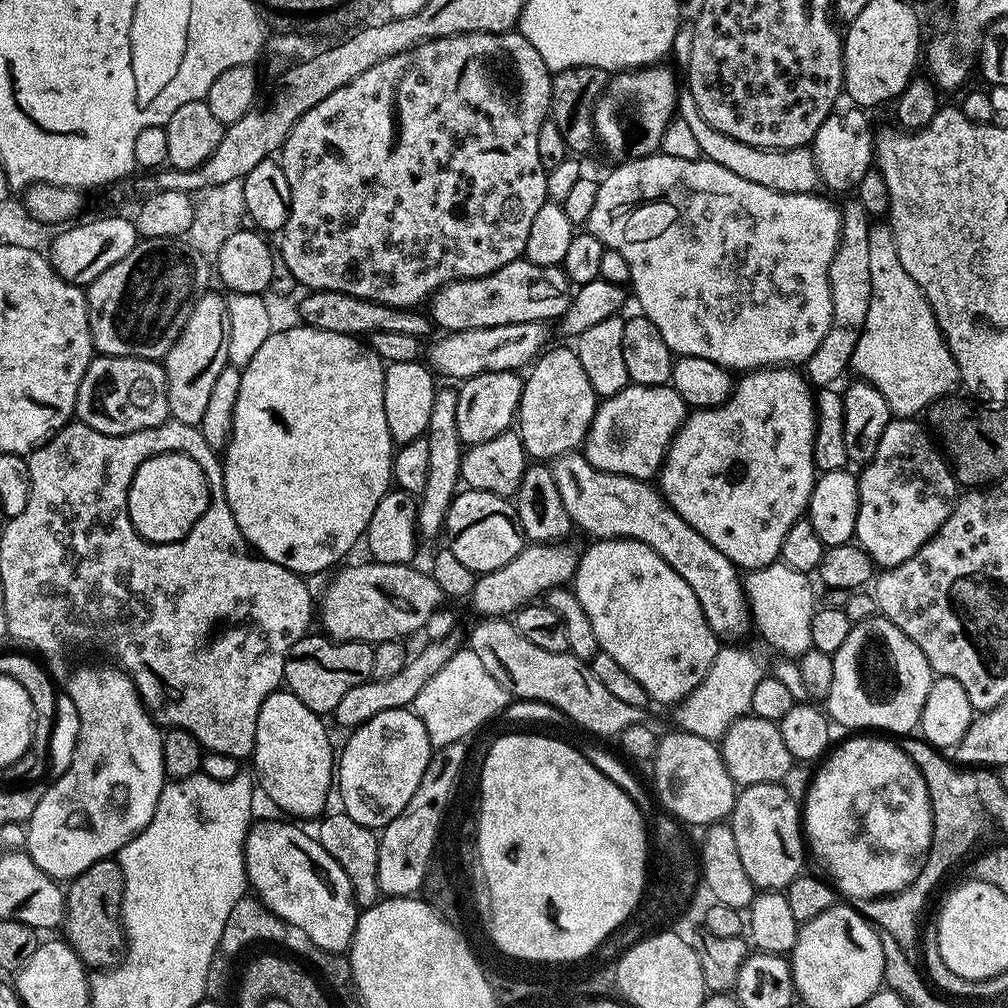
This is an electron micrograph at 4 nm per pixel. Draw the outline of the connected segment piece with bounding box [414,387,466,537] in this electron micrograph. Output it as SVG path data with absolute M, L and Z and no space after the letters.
M441 387L434 398L434 410L430 410L430 426L426 433L430 446L430 470L424 491L419 493L418 507L414 512L416 527L421 537L441 535L444 532L444 523L448 517L452 499L456 497L458 485L461 483L460 463L466 448L458 434L458 398L459 394L455 387Z

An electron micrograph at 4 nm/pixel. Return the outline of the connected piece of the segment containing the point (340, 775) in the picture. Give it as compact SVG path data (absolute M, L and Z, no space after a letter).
M410 708L380 711L374 718L353 729L349 736L336 762L336 794L340 796L341 809L358 825L382 830L406 808L406 803L414 796L434 747L422 720Z

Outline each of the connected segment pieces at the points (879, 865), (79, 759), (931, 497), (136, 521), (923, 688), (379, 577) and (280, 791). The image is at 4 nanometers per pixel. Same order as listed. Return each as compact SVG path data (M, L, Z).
M880 734L853 736L853 740L837 743L823 757L804 804L802 800L802 831L807 851L824 863L827 879L837 893L859 902L900 892L918 878L932 846L933 822L925 779L899 743Z
M119 666L112 668L84 668L81 672L76 672L68 680L68 696L72 699L72 704L76 707L76 720L80 725L76 728L76 749L72 752L72 761L68 764L68 769L48 784L46 794L34 809L33 816L27 820L26 829L28 829L28 845L26 851L29 858L38 866L38 870L45 872L47 876L52 877L57 882L71 882L80 876L87 868L94 866L94 862L107 860L115 857L122 846L126 846L137 836L143 828L148 825L150 818L154 818L154 810L158 806L158 798L162 794L166 783L164 774L164 763L162 762L162 735L161 725L152 719L152 713L144 707L144 701L141 700L136 683L129 678L128 673Z
M892 418L882 434L881 441L871 461L859 473L860 505L856 523L855 543L866 550L873 565L881 569L893 568L910 558L946 522L952 506L958 499L958 481L951 463L930 435L929 429L916 418Z
M159 452L140 461L128 491L128 510L135 530L153 544L172 544L186 536L209 506L205 473L191 453Z
M879 614L855 621L850 634L846 634L846 642L842 642L842 646L831 653L831 657L834 662L834 679L830 682L826 712L835 723L837 720L844 728L879 730L884 734L908 734L919 725L922 706L926 706L926 694L930 694L934 673L926 662L926 654L922 654L920 647L906 638L906 634L902 634L894 622Z
M352 564L349 568L341 567L336 577L328 584L324 592L324 601L318 604L318 620L324 623L323 631L334 640L361 640L364 644L373 646L387 640L405 638L411 632L419 633L428 620L441 611L442 602L445 603L444 592L434 582L434 578L427 571L419 572L412 564Z
M271 692L262 702L262 710L258 710L256 741L250 757L251 763L256 763L254 776L259 791L261 788L282 811L304 820L319 817L325 811L328 791L334 788L332 740L320 720L323 719L292 692Z

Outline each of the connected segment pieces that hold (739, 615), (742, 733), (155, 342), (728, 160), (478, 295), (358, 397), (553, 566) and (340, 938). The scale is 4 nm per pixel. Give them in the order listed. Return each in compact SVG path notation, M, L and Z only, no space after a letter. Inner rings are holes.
M580 450L568 452L565 456L557 456L551 461L550 467L554 474L554 482L558 486L558 494L562 497L562 506L566 506L566 514L577 529L581 528L582 531L589 532L592 538L637 540L643 544L649 544L679 576L686 578L690 590L696 592L702 612L706 614L708 625L715 630L717 637L728 642L736 642L739 641L736 640L739 636L747 634L748 623L751 622L753 613L748 606L748 597L744 591L741 573L736 565L730 562L730 558L722 554L722 550L710 546L710 542L706 542L706 538L702 538L702 534L698 534L698 530L694 530L692 524L681 518L679 511L664 499L663 492L657 490L647 480L603 472L590 466L590 462Z
M751 714L738 718L730 726L730 730L726 730L726 734L720 737L718 747L722 754L722 762L726 762L726 770L737 786L747 786L749 784L778 784L787 781L786 778L791 774L792 767L794 767L790 750L786 750L786 742L780 733L780 725L775 720L758 718Z
M141 239L110 270L87 285L92 346L102 356L137 356L163 361L184 332L194 307L196 288L207 293L209 257L189 242Z
M687 90L679 93L678 116L686 122L686 126L690 126L703 159L718 162L718 166L726 166L726 170L734 170L734 174L738 174L738 178L746 178L746 182L758 182L758 186L766 186L779 192L816 192L821 187L815 158L807 147L779 149L746 146L746 142L738 142L714 130L714 126L710 126L710 122L702 118L694 98Z
M521 258L491 272L489 276L479 276L469 280L455 280L437 290L431 297L432 312L430 319L437 329L445 333L461 332L462 330L478 330L486 326L506 326L514 322L549 322L563 317L564 312L571 306L574 295L574 285L563 267L554 265L535 265L528 259Z
M299 326L300 328L284 328L273 331L272 334L266 338L262 346L259 347L258 352L250 359L247 365L242 368L242 386L238 390L238 402L234 406L234 418L232 419L232 436L228 439L226 447L222 452L222 461L224 468L224 489L226 490L226 502L230 506L230 510L234 514L234 522L238 522L238 530L242 530L244 539L248 541L249 545L259 555L263 556L265 560L274 562L278 566L286 566L286 570L291 572L298 572L301 574L309 574L308 572L324 572L331 564L339 565L344 555L355 546L356 543L361 543L362 537L367 533L368 523L371 516L374 514L374 506L378 506L378 502L382 502L382 498L390 491L390 485L393 483L392 478L392 457L394 455L394 445L392 442L392 435L386 426L386 410L384 409L384 370L385 365L382 363L379 354L373 352L367 343L359 344L361 342L355 335L348 335L346 333L330 333L326 330L316 328L309 328L307 326Z
M568 542L525 543L521 552L510 562L506 562L506 566L493 572L483 573L477 579L470 603L480 611L481 617L507 617L515 613L517 608L533 603L552 589L565 587L575 577L577 563L578 552L575 552Z
M257 819L248 829L248 837L244 840L244 869L251 891L289 929L297 928L298 931L305 932L313 940L311 943L322 950L347 953L356 929L358 905L352 899L352 887L350 878L346 878L346 870L342 870L342 866L338 866L338 862L326 854L311 831L303 832L280 820Z

